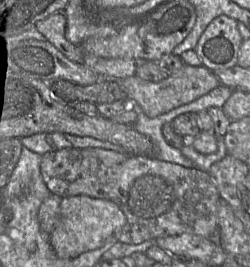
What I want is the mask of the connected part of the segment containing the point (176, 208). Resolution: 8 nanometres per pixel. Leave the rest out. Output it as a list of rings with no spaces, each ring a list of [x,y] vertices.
[[[89,148],[54,149],[42,155],[41,175],[52,194],[62,197],[85,195],[114,202],[125,216],[125,224],[115,233],[117,241],[140,244],[150,239],[192,233],[212,238],[218,231],[217,203],[220,199],[215,183],[208,172],[198,168],[159,160],[153,156],[129,156],[119,164],[106,164],[90,154]]]

